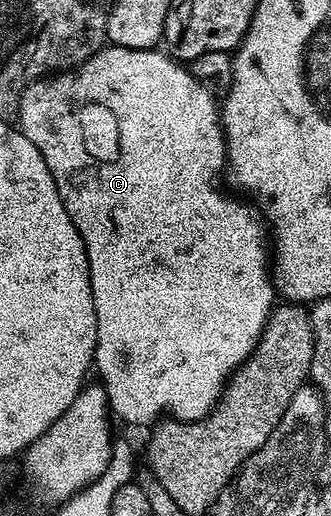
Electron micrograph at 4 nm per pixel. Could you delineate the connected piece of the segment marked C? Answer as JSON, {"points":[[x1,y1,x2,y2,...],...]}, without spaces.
{"points":[[104,45,80,67,35,80,24,89,19,99,18,130,29,137,29,141,37,145,37,153,45,157,45,165,49,165,49,173,57,185,57,193,83,239,83,249,87,253,93,309,97,313,93,367,96,372,99,370,98,382,107,393,107,406,111,408,114,418,124,419,135,427,142,423,154,424,160,417,182,419,185,423,205,418,219,404,228,379,255,351,267,318,277,303,273,271,269,266,269,243,265,238,265,223,260,212,255,209,250,211,241,200,230,199,221,188,215,187,219,174,222,176,227,166,227,141,223,138,217,95,215,99,214,93,207,87,210,86,196,79,182,62,172,59,162,50,142,51]]}

